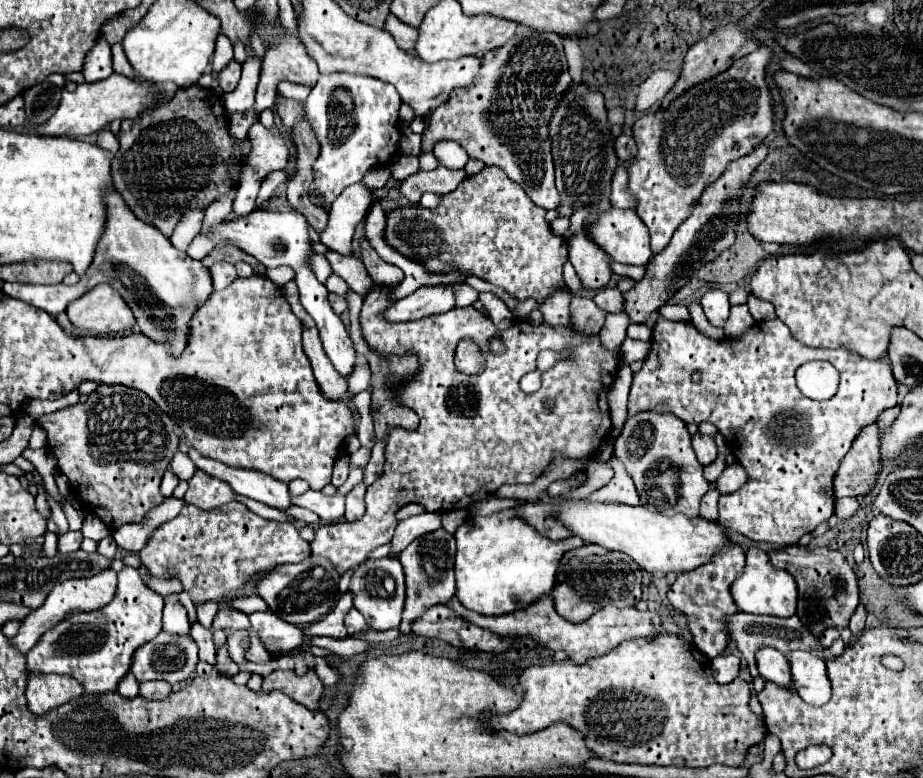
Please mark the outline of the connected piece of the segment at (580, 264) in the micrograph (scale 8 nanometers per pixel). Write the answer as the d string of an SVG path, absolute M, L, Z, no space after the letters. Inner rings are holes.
M581 230L575 238L569 240L569 262L575 266L575 272L585 290L601 290L611 278L609 256Z

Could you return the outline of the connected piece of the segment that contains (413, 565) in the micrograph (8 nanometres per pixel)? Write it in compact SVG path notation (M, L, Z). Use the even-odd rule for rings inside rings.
M443 528L429 532L421 538L417 538L415 542L411 542L401 554L399 554L399 562L405 570L405 580L407 580L407 600L405 600L405 610L403 610L403 620L399 626L401 634L409 634L411 632L411 622L415 622L415 618L423 616L425 610L429 610L429 606L435 604L443 604L447 602L447 598L455 596L455 538L453 534L445 532Z

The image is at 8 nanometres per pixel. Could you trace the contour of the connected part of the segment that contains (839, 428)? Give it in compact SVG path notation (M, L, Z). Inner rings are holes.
M659 316L655 326L652 330L651 338L651 352L649 356L645 358L643 362L643 368L633 376L633 384L631 384L631 392L629 392L629 404L627 404L627 410L629 410L629 416L633 414L639 414L639 412L647 412L647 410L653 410L653 412L671 412L675 414L677 418L681 418L683 422L711 422L717 426L717 430L723 434L729 450L733 452L735 460L745 468L747 472L747 482L759 482L759 484L747 484L743 488L739 488L737 492L733 494L721 495L719 497L719 524L723 528L729 528L731 532L739 532L755 542L769 542L769 544L797 544L799 538L811 530L815 530L821 522L827 522L833 514L835 514L835 494L833 494L833 478L841 466L841 460L843 456L847 454L847 450L851 448L851 442L857 438L859 430L863 430L863 426L869 426L873 422L879 420L881 412L887 410L887 408L893 408L897 404L897 382L893 382L893 372L891 372L891 366L889 362L883 358L883 360L867 360L867 358L861 358L859 354L851 352L851 350L845 350L845 348L837 348L837 350L823 350L823 348L809 348L809 346L803 346L799 340L795 340L791 336L791 332L787 330L787 326L775 318L775 320L767 320L767 322L757 322L755 326L751 326L751 330L747 330L745 334L741 334L739 338L723 338L723 342L715 342L707 336L703 336L699 330L695 330L695 326L691 322L675 321L663 318ZM809 360L829 360L837 370L841 370L841 386L837 390L837 394L831 398L831 400L825 400L825 402L817 402L817 400L811 400L807 396L803 396L799 390L797 390L797 384L795 384L795 370L803 364L803 362L809 362ZM693 372L699 372L701 374L701 380L699 384L695 384L691 380L691 374Z

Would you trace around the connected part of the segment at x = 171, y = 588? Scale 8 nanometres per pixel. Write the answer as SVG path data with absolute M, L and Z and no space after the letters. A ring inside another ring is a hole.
M152 574L149 575L147 586L159 593L161 596L165 597L169 594L180 593L183 591L181 582L178 579L166 580L162 578L157 578Z

